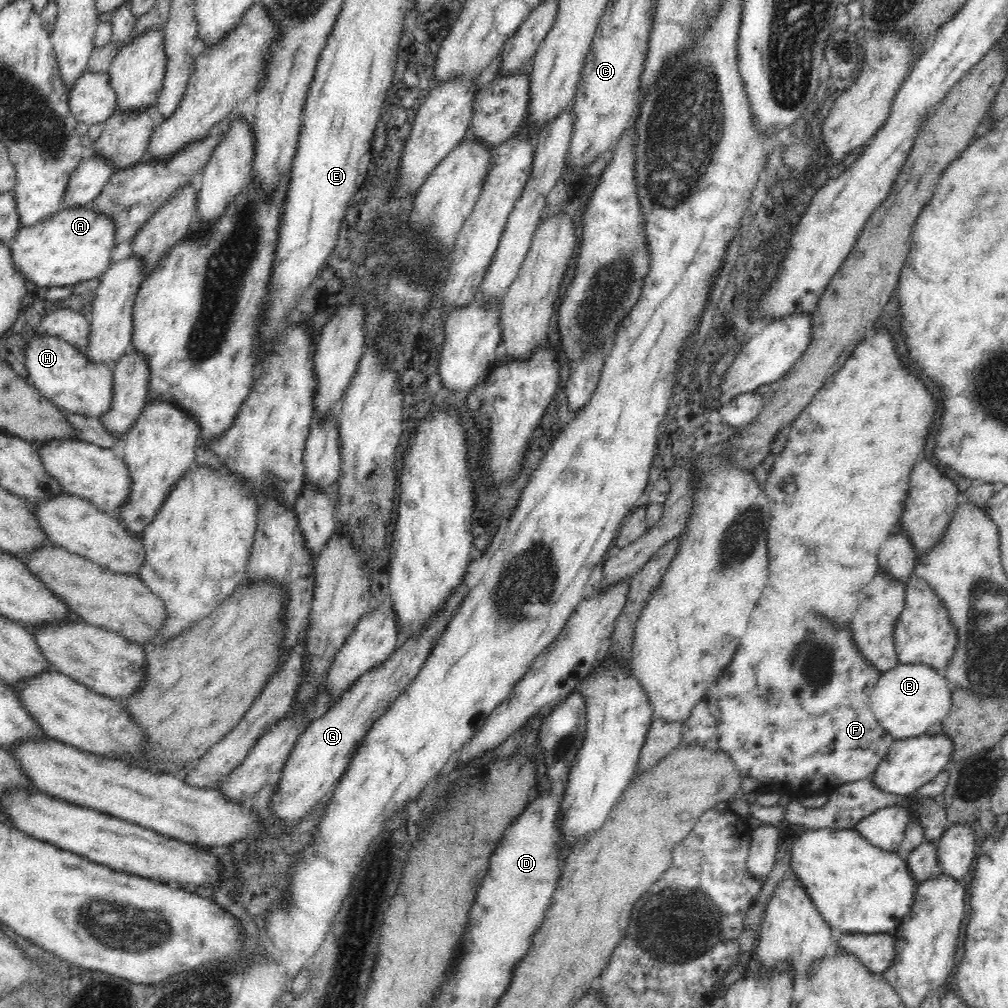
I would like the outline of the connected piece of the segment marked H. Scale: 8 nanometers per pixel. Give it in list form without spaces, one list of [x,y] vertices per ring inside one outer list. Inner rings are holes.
[[[36,334],[34,340],[24,342],[22,351],[24,351],[24,365],[26,365],[26,377],[24,378],[26,383],[36,387],[42,396],[53,402],[59,409],[90,418],[98,418],[110,408],[113,388],[112,372],[114,372],[116,361],[112,361],[107,365],[92,363],[86,359],[82,349],[76,348],[58,337],[49,335],[39,336],[39,334]]]

